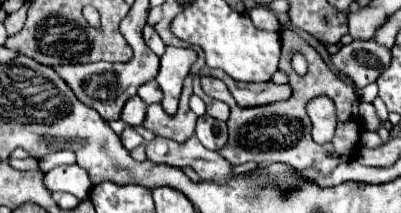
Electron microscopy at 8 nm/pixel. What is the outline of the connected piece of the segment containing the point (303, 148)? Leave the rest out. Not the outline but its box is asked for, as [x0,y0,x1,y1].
[200,26,360,174]

